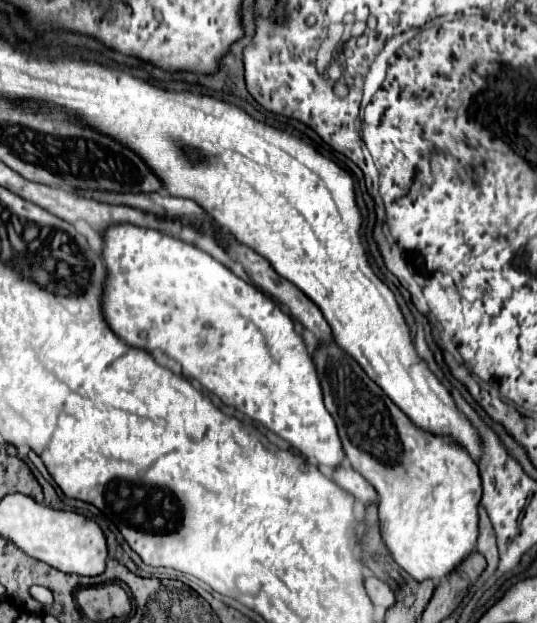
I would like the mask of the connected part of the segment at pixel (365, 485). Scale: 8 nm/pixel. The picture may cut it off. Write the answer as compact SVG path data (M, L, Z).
M343 464L335 470L335 482L345 492L349 492L355 500L359 500L363 506L369 506L369 504L377 502L375 488L359 472L355 472L349 464Z

